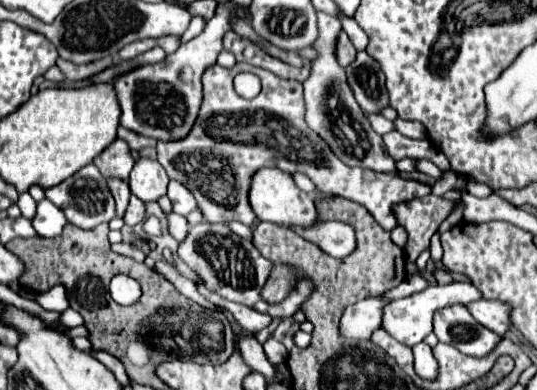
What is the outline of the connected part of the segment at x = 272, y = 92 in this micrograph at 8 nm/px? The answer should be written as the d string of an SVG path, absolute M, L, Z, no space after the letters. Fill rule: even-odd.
M235 63L233 69L223 69L219 65L207 67L201 81L203 103L193 129L179 141L157 141L157 161L165 167L169 179L181 181L195 195L197 207L209 223L259 223L249 203L249 189L253 175L263 167L305 173L319 191L341 195L365 205L375 221L387 231L393 231L399 225L393 205L431 193L431 187L419 181L363 167L347 167L331 147L309 129L305 121L303 83L295 79L277 77L271 71L249 63ZM241 71L255 73L261 79L263 89L255 99L243 99L233 89L233 77Z

